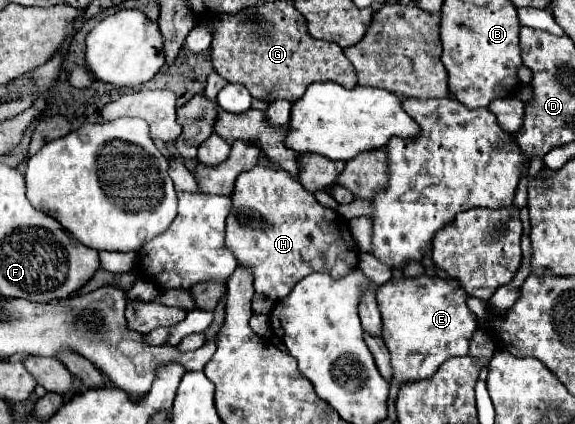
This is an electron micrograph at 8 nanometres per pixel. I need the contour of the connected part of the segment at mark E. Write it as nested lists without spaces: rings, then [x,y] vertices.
[[[421,274],[417,278],[401,276],[377,288],[377,304],[383,320],[383,340],[391,354],[391,394],[393,406],[399,388],[407,382],[431,378],[439,366],[451,356],[467,356],[469,342],[477,330],[477,318],[467,306],[467,292],[457,280]]]

